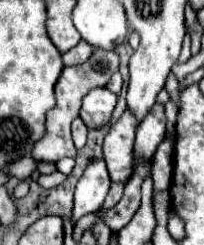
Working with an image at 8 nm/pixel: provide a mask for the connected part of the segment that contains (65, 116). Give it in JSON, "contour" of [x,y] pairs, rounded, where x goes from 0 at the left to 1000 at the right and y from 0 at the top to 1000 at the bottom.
{"contour":[[[461,200],[451,233],[402,257],[402,265],[373,265],[373,273],[314,273],[304,282],[304,306],[275,339],[275,429],[265,445],[235,453],[235,486],[225,486],[225,551],[216,567],[196,567],[176,592],[167,592],[167,616],[157,616],[157,641],[206,665],[206,657],[255,657],[255,665],[284,665],[294,649],[314,641],[373,641],[382,608],[353,576],[353,551],[343,551],[343,502],[382,478],[382,453],[392,453],[392,412],[402,396],[461,363],[461,355],[510,355],[539,314],[578,290],[588,273],[588,233],[569,208],[520,208],[520,200]]]}

